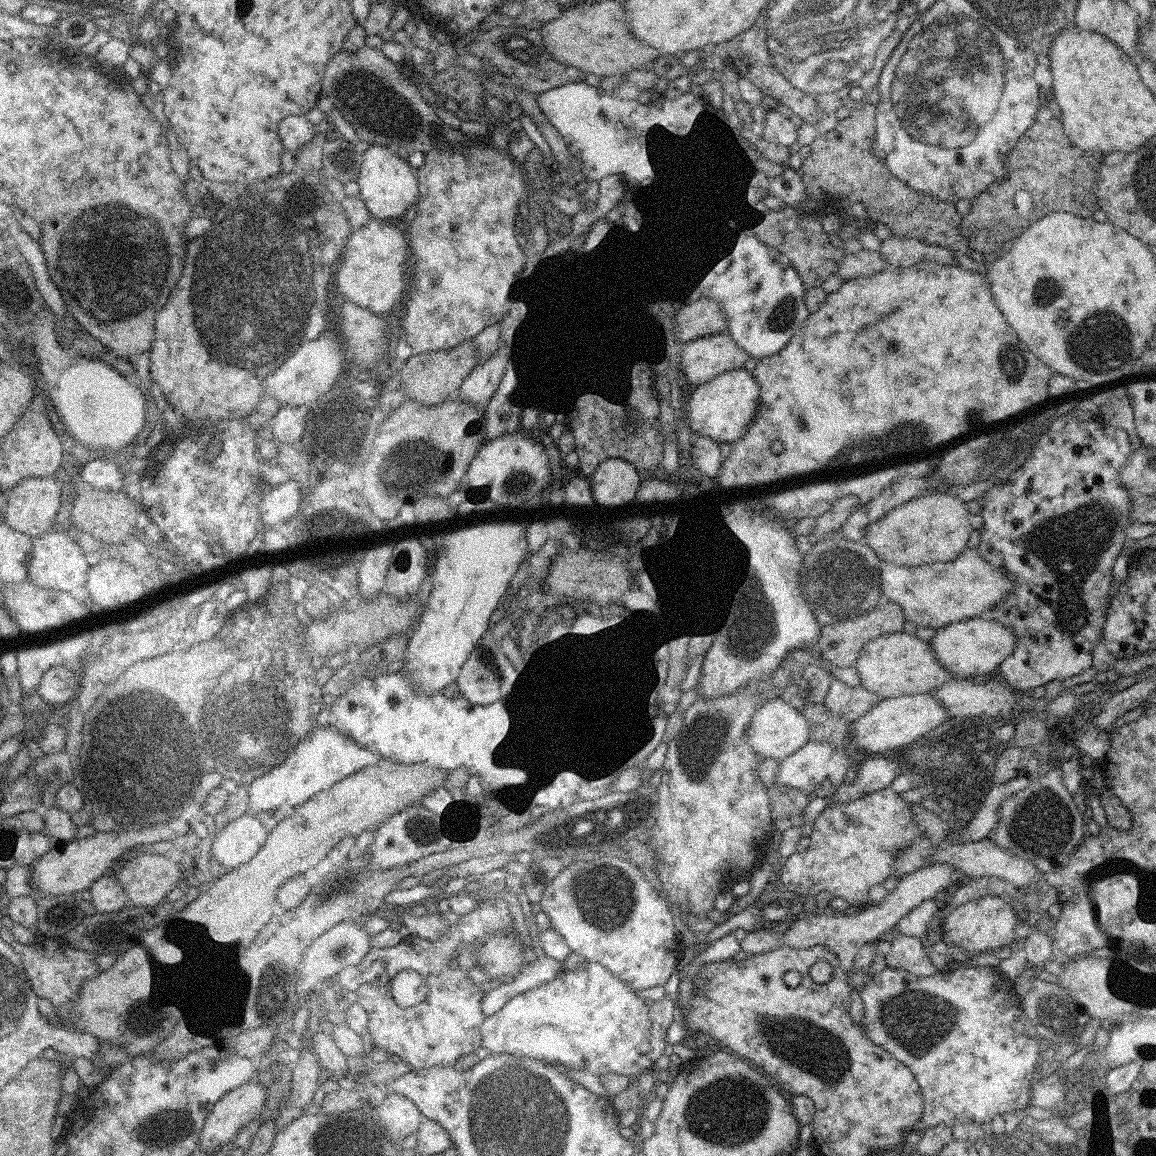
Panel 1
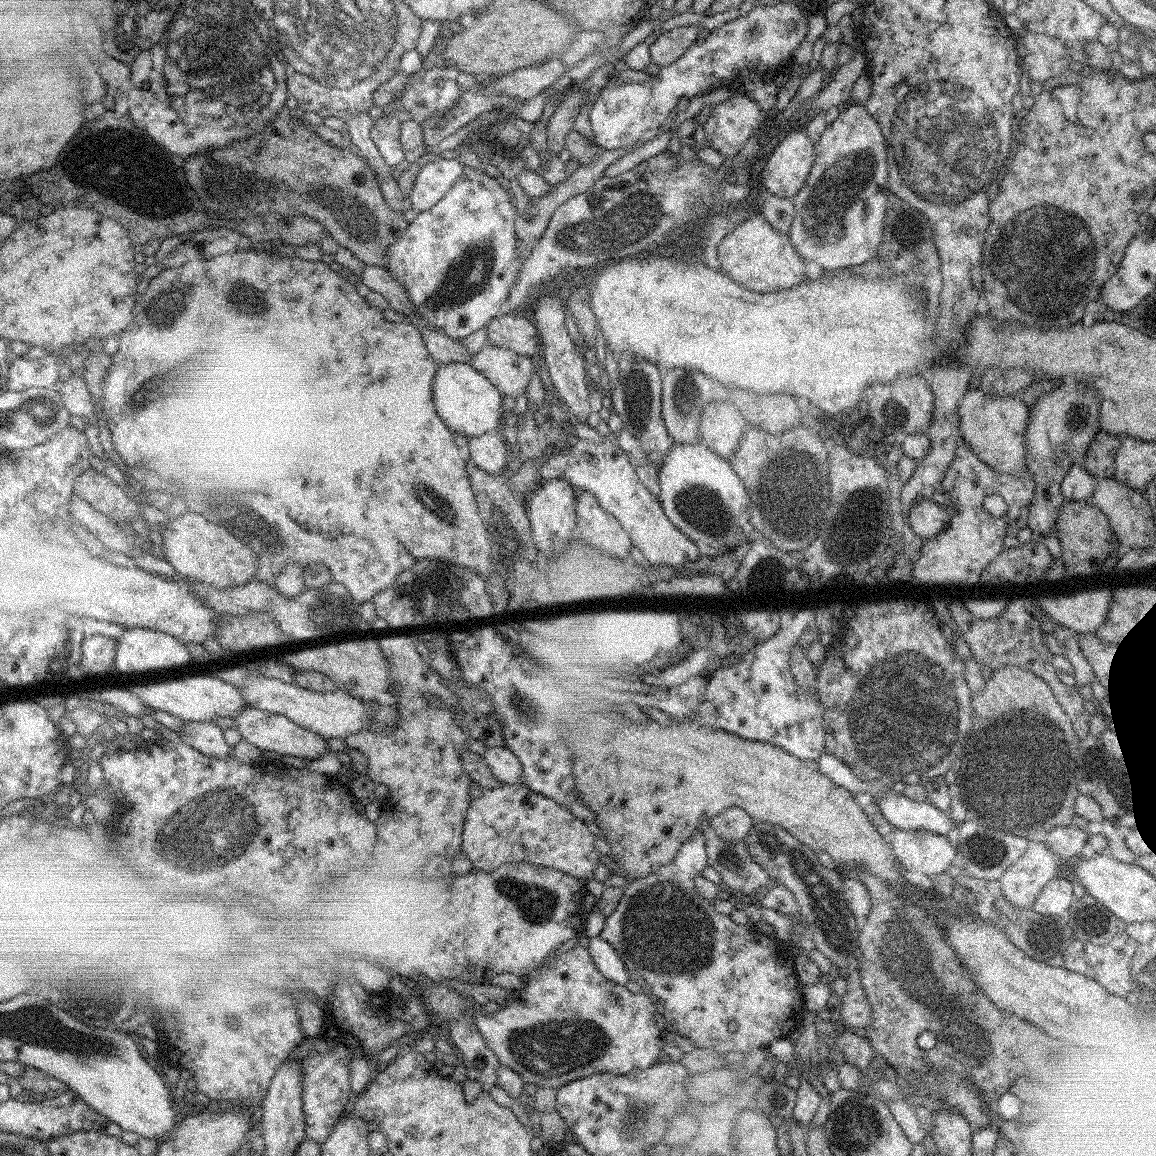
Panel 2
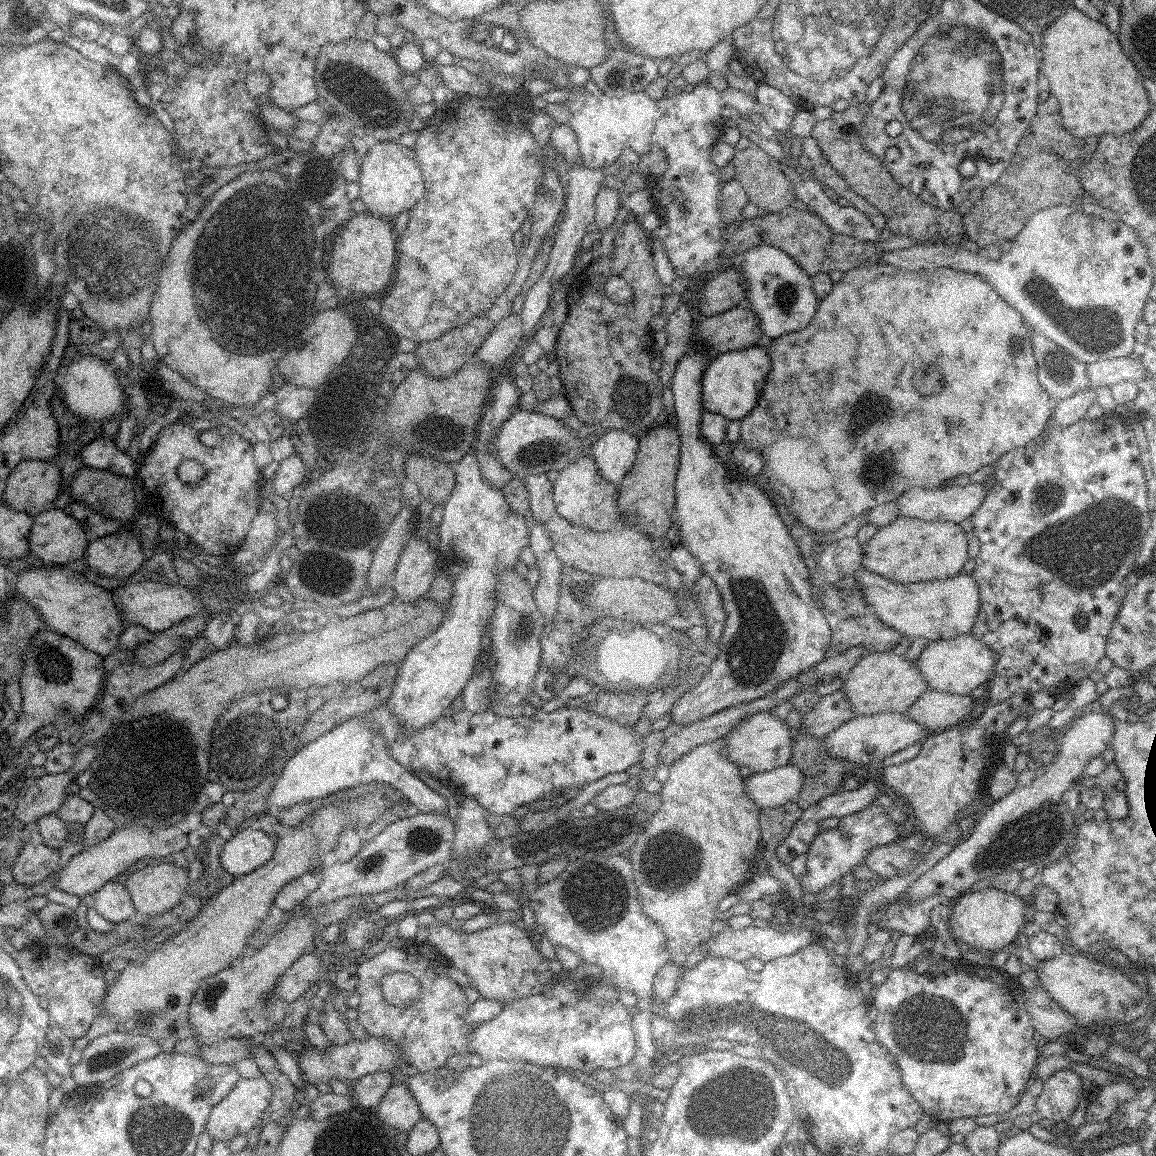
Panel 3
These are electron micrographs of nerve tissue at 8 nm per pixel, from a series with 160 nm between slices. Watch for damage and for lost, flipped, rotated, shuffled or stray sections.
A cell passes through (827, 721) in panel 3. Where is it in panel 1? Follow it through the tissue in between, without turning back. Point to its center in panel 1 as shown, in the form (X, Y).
(842, 701)

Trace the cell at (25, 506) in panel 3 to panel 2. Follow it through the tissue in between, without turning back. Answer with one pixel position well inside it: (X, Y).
(1130, 516)

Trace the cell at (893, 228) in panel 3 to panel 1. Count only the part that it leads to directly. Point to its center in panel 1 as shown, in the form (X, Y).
(843, 170)

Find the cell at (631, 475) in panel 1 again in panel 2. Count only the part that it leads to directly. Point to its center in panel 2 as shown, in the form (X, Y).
(550, 513)

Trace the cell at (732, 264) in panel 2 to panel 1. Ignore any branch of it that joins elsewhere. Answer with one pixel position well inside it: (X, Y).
(373, 273)

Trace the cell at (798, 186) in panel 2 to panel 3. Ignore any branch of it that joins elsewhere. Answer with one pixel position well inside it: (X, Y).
(391, 183)

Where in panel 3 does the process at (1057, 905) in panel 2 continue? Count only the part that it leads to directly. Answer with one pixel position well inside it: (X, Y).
(113, 902)

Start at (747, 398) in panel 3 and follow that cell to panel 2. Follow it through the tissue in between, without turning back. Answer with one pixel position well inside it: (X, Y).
(468, 405)

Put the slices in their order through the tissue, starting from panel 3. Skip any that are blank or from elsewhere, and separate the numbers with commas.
3, 1, 2

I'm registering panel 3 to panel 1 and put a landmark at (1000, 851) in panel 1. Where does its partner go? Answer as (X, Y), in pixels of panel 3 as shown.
(1001, 856)

